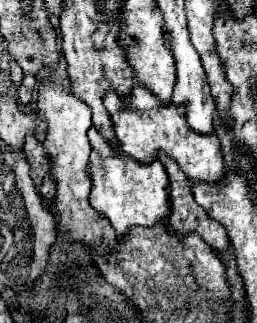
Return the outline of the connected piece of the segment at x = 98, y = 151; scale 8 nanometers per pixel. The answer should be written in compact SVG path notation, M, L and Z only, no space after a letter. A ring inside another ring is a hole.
M91 126L87 136L93 148L89 160L89 174L93 180L89 200L95 210L103 212L103 216L109 218L115 232L123 234L129 226L151 226L159 220L165 220L169 216L169 176L161 160L147 164L131 158L121 148L111 146L95 126Z

